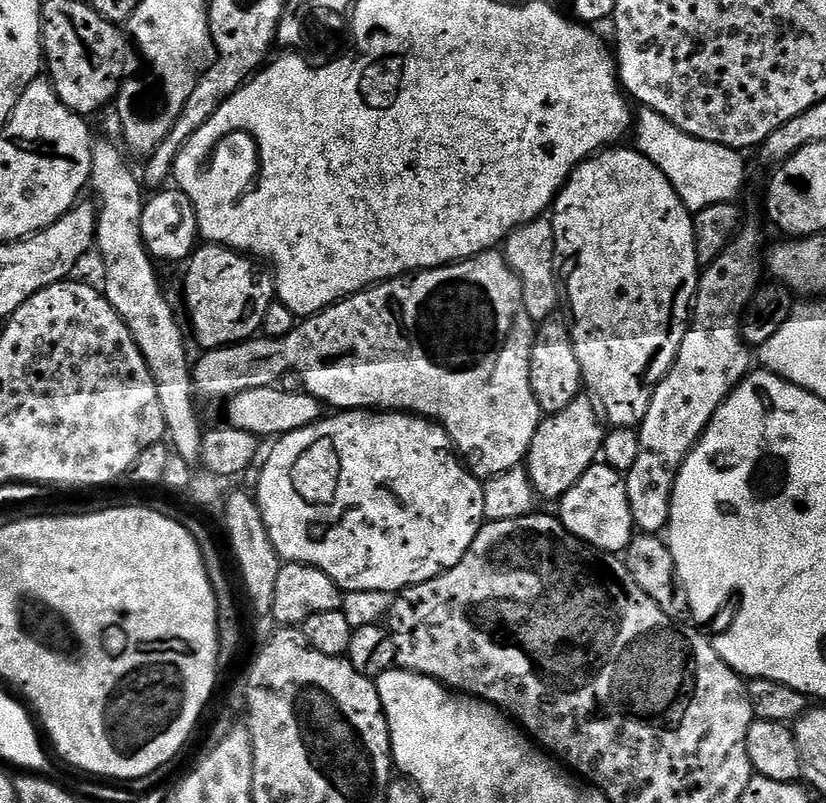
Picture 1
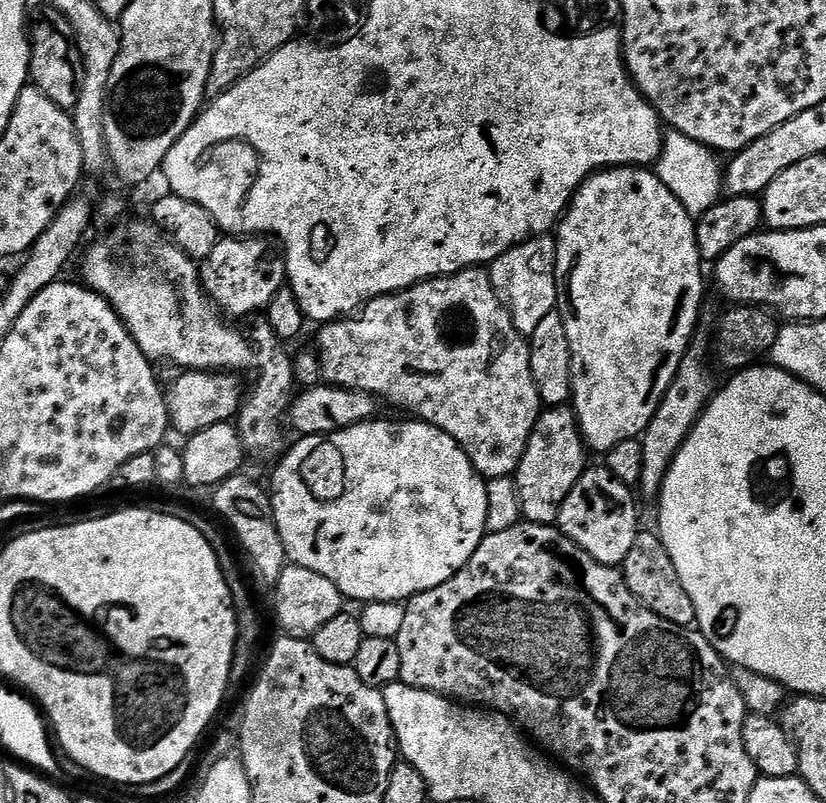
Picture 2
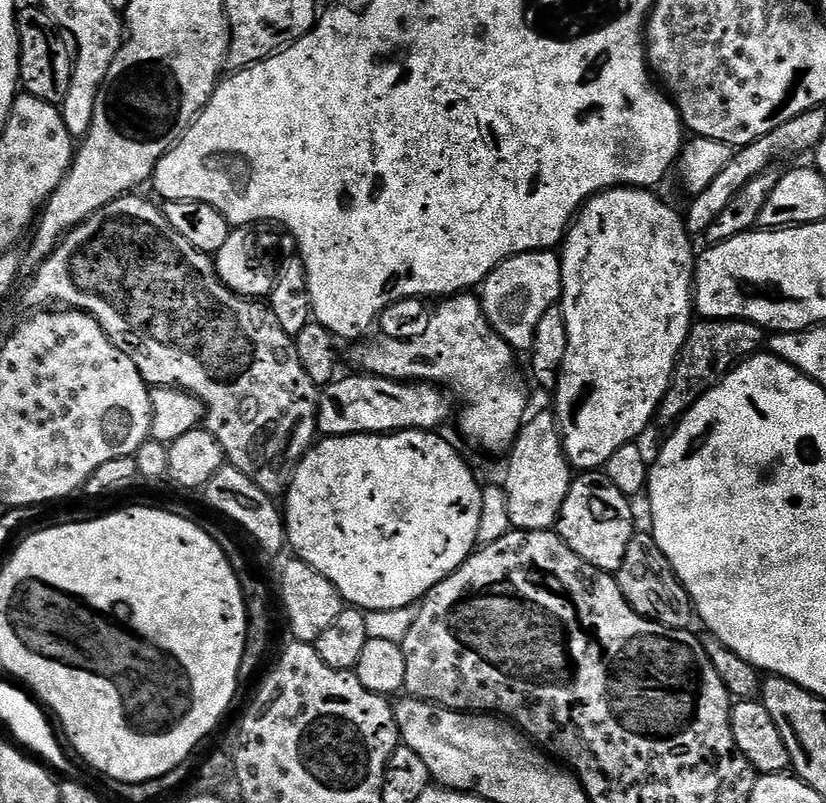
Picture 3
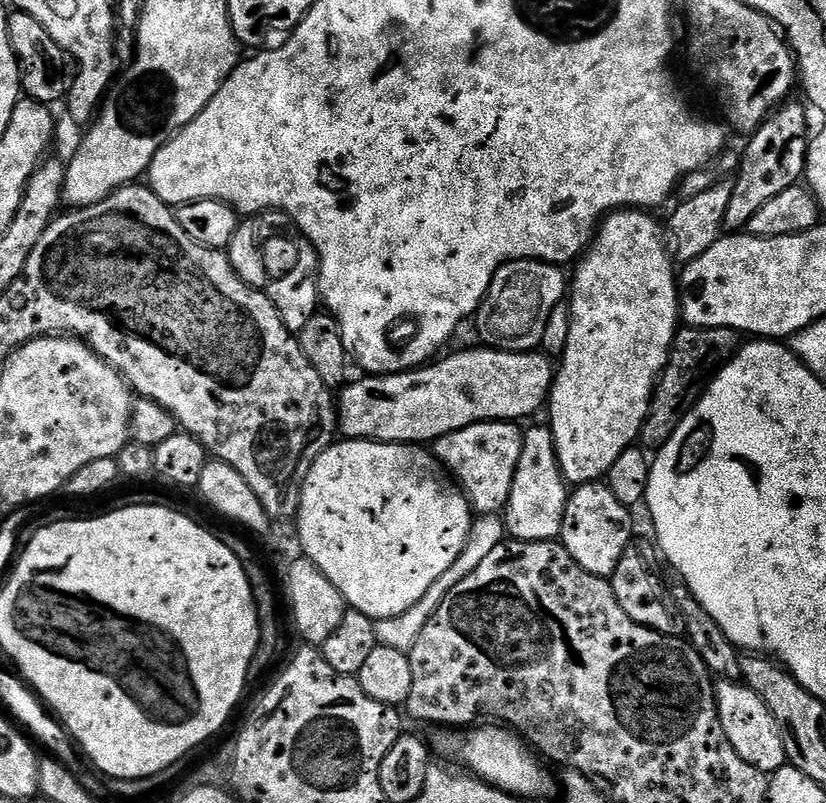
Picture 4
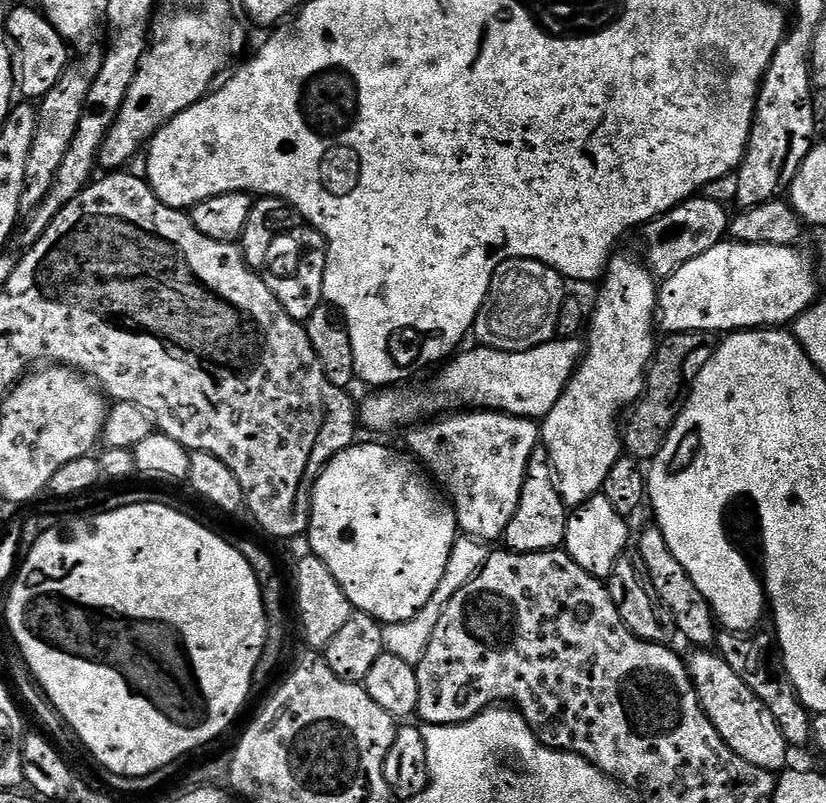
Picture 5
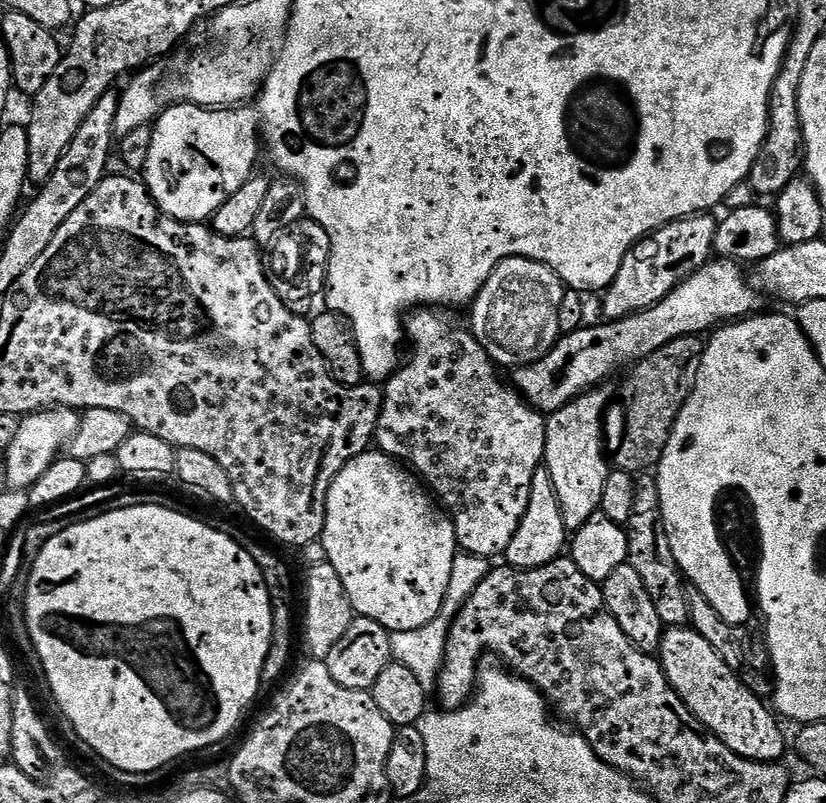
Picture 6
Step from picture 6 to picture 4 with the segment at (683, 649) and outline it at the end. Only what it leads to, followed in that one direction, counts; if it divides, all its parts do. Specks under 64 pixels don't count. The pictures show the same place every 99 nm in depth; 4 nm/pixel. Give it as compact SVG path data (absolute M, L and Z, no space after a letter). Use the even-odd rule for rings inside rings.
M720 680L715 690L716 713L730 746L734 746L734 750L738 750L738 754L750 762L750 766L765 774L785 767L788 755L784 745L784 731L778 726L774 714L770 714L766 702L762 702L762 698L758 698L758 694L754 694L754 690L750 690L743 682Z

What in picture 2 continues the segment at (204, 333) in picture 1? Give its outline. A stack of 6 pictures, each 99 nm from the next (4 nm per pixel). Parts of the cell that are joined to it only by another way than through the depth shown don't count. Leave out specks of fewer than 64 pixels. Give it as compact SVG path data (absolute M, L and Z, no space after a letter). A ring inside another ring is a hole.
M222 238L216 243L214 250L210 250L199 269L200 282L205 292L228 318L263 313L274 294L278 294L278 290L286 284L284 253L268 238Z

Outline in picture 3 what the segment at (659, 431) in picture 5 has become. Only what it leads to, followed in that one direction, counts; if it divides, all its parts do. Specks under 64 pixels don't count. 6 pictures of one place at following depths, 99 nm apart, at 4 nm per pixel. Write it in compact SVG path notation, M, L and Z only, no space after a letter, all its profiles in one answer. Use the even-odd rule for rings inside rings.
M697 319L688 332L686 342L676 359L676 375L668 393L660 403L659 423L675 425L700 400L707 389L713 388L720 379L727 376L737 364L743 364L749 356L755 356L766 344L766 332L745 320Z

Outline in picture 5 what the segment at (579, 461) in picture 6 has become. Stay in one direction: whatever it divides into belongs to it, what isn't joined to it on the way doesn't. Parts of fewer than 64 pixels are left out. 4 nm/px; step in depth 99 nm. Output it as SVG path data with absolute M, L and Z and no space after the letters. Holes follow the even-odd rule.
M613 255L604 270L599 285L600 297L596 309L590 312L590 331L587 333L584 359L572 378L562 398L554 402L554 410L542 421L542 444L548 449L555 479L558 481L560 497L569 509L584 504L591 496L597 495L606 482L614 462L622 455L622 424L616 419L623 408L631 409L644 394L648 366L658 347L658 336L652 333L658 324L658 280L643 263L631 260L628 256Z

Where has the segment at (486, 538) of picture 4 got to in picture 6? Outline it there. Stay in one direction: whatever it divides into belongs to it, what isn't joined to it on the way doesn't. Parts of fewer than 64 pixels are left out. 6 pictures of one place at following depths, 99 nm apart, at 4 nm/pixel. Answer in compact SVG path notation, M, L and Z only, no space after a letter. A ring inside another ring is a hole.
M457 551L456 557L454 558L454 570L450 570L450 586L446 586L446 598L442 598L442 606L438 610L434 622L426 622L426 626L422 626L418 630L406 630L405 632L392 633L393 661L402 666L406 666L406 670L410 670L410 674L414 674L418 678L418 682L425 690L432 690L436 687L436 677L440 675L440 664L444 660L444 655L446 654L448 631L454 622L454 618L462 610L462 606L466 606L470 594L474 594L474 590L478 590L478 586L487 578L489 571L489 557L474 556L469 552Z

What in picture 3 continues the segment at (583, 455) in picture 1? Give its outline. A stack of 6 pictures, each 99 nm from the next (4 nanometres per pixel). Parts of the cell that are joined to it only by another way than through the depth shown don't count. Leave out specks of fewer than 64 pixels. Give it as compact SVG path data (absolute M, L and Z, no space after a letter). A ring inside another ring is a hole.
M551 411L529 415L507 453L508 469L502 487L508 496L508 509L513 529L521 532L547 532L555 529L560 519L562 502L574 479L574 469L564 452L560 426Z

